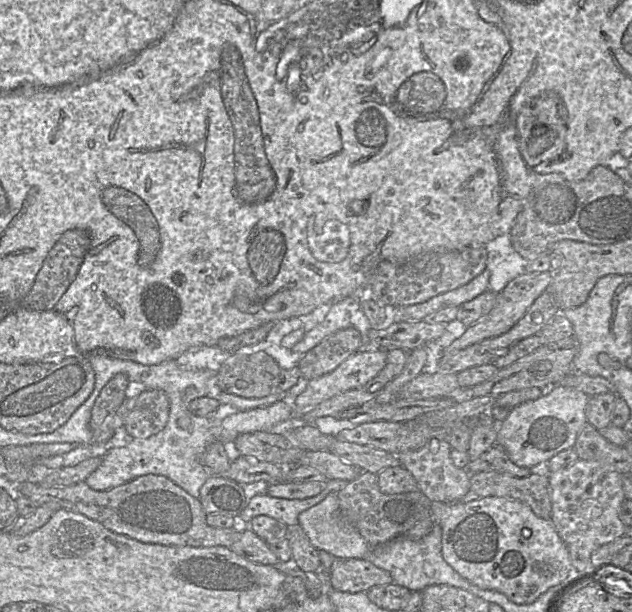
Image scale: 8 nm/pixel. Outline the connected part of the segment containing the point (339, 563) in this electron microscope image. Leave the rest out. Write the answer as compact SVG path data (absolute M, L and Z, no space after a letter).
M336 558L329 570L332 588L342 592L367 592L376 585L393 582L390 573L367 558Z

